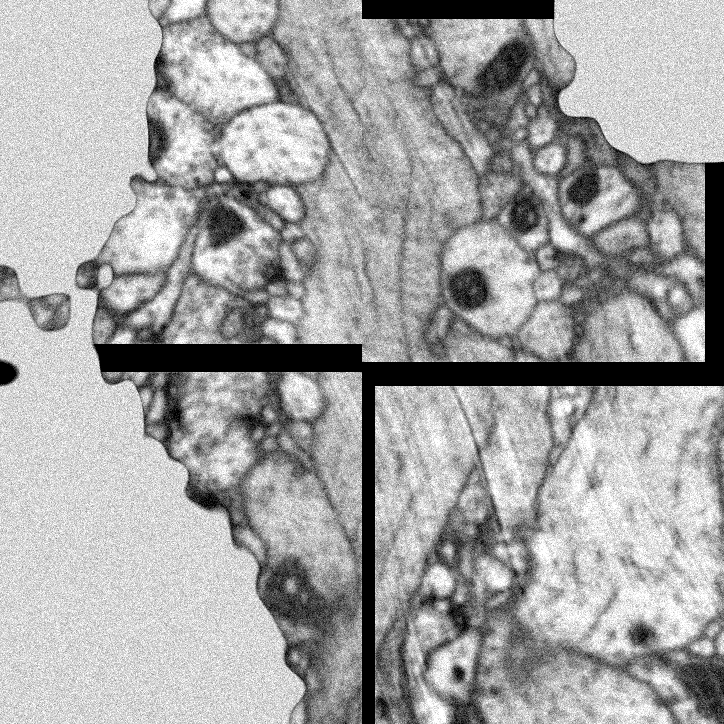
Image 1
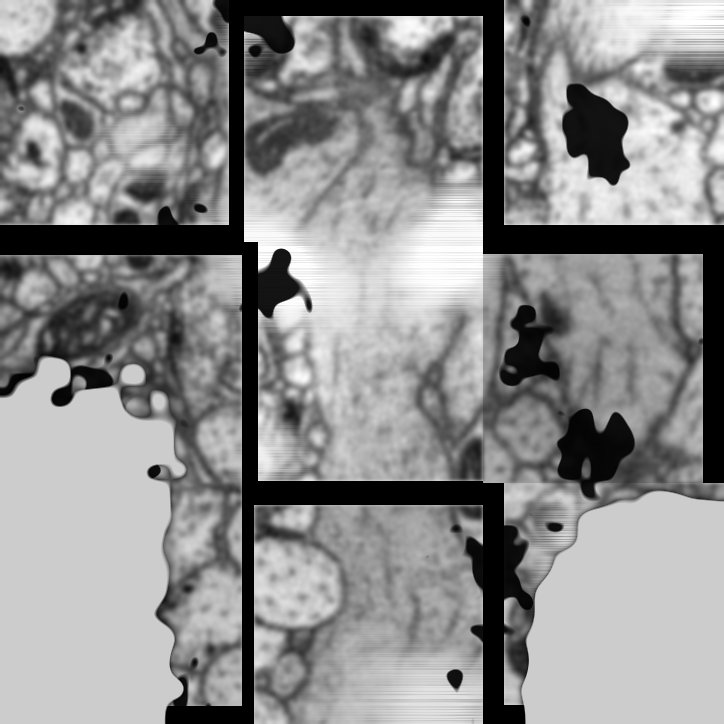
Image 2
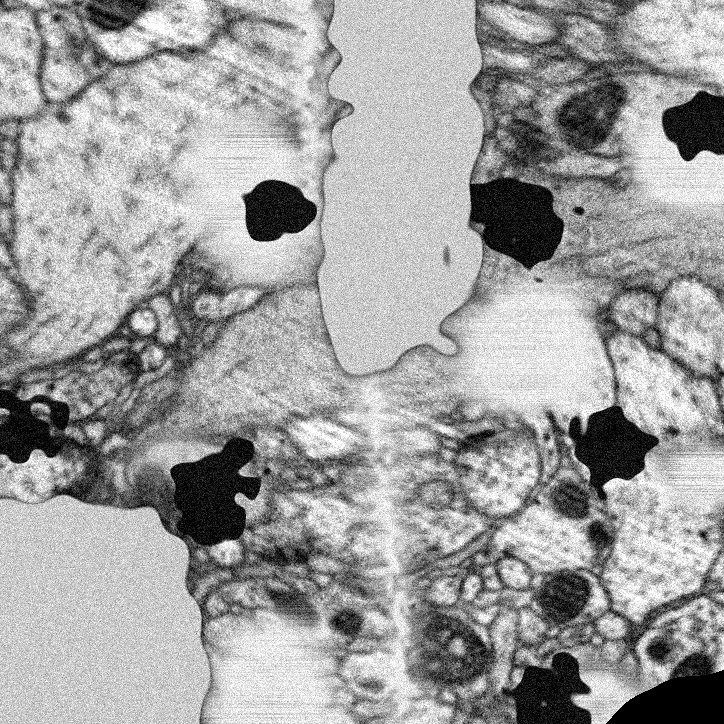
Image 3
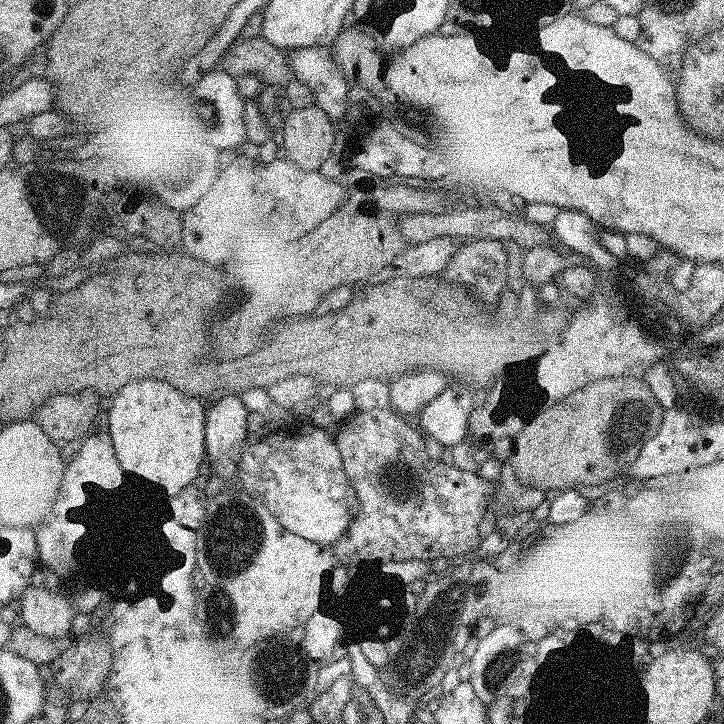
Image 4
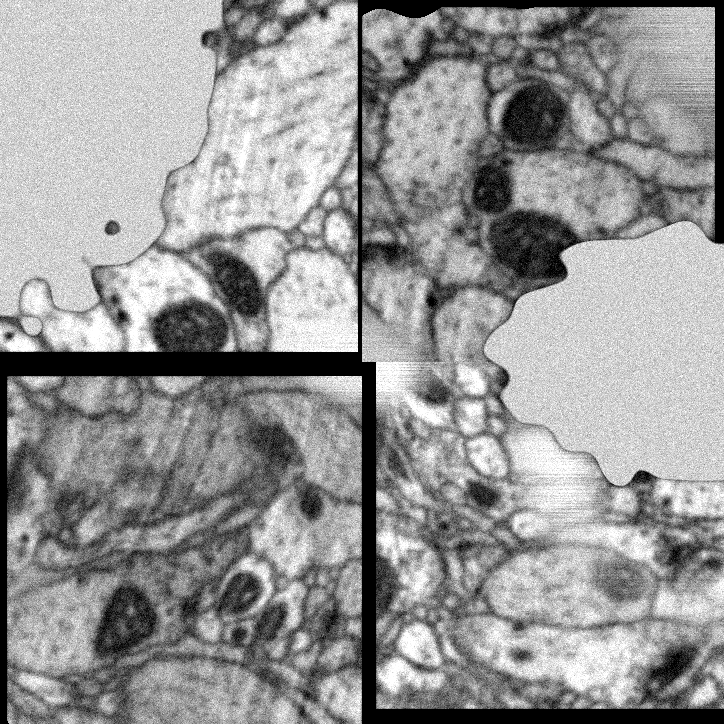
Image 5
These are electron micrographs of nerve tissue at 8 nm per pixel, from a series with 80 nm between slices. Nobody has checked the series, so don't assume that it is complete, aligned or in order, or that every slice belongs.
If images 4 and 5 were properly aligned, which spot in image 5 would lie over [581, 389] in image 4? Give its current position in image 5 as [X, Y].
[571, 626]

